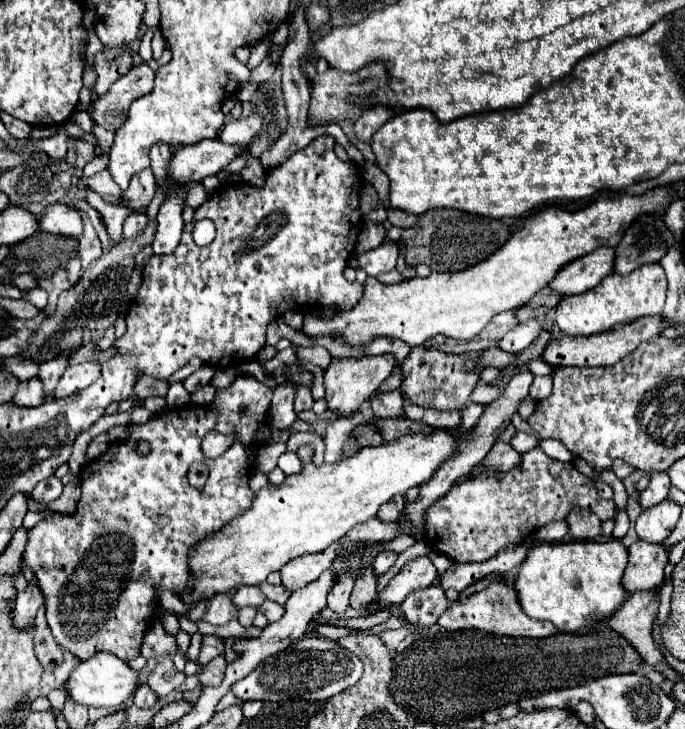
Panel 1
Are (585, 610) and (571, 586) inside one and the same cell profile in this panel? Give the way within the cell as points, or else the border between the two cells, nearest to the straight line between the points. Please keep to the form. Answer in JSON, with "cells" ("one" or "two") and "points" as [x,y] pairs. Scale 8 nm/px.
{"cells":"one","points":[[571,600]]}

